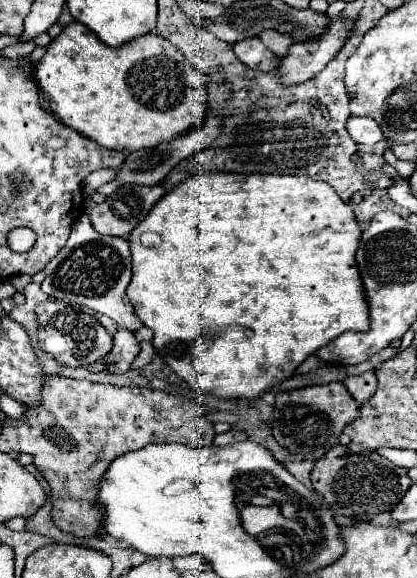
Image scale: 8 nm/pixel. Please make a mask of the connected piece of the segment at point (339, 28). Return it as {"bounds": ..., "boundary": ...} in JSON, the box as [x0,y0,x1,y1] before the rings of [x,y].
{"bounds":[276,18,350,86],"boundary":[[[340,18],[332,22],[334,26],[330,26],[330,34],[326,34],[322,42],[298,42],[290,46],[288,54],[282,56],[276,72],[276,78],[282,84],[296,86],[314,78],[314,74],[324,70],[326,64],[338,54],[344,40],[350,36],[350,28],[344,28]]]}

